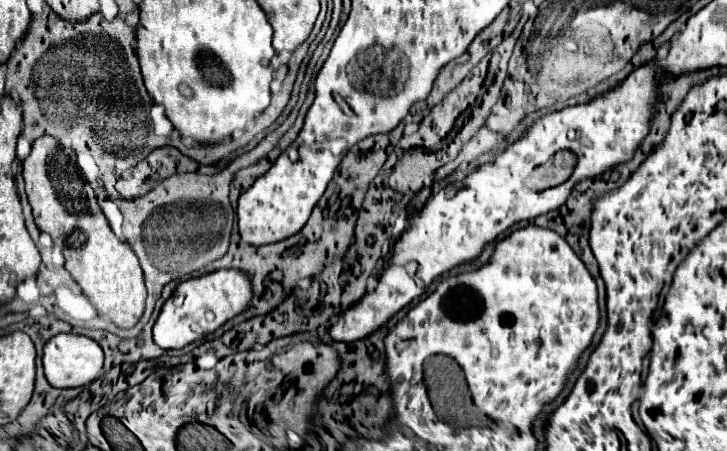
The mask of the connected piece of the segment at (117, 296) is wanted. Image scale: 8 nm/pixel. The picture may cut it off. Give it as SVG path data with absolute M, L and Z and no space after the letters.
M43 136L33 142L31 154L23 160L23 178L37 228L47 232L53 244L63 250L65 268L81 286L83 294L115 326L133 328L145 308L147 290L143 270L129 244L115 238L75 156L69 156L55 138Z

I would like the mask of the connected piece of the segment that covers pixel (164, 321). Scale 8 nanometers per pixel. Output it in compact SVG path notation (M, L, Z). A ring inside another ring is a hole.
M215 270L211 274L185 280L177 286L173 296L163 304L161 314L153 326L153 338L155 342L165 348L183 348L205 334L215 332L219 326L223 326L227 320L235 318L247 306L253 298L253 286L251 276L243 270Z

